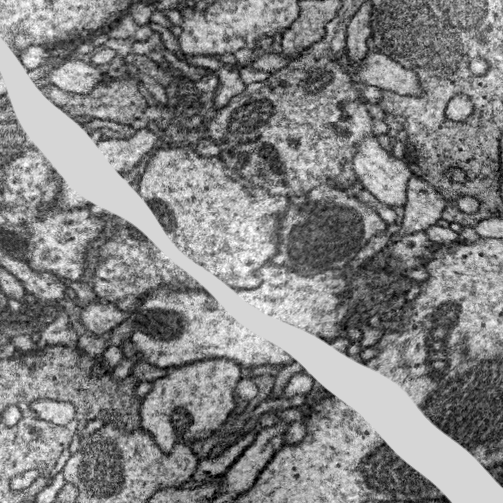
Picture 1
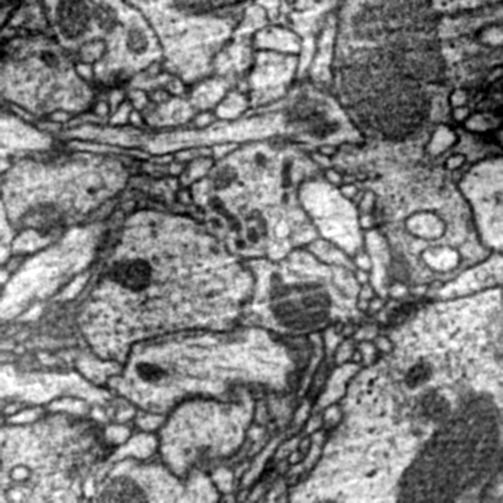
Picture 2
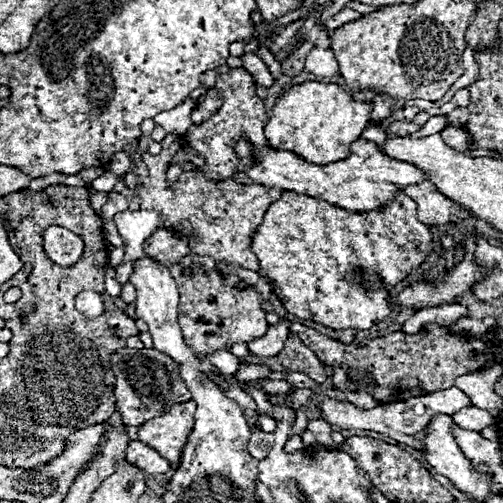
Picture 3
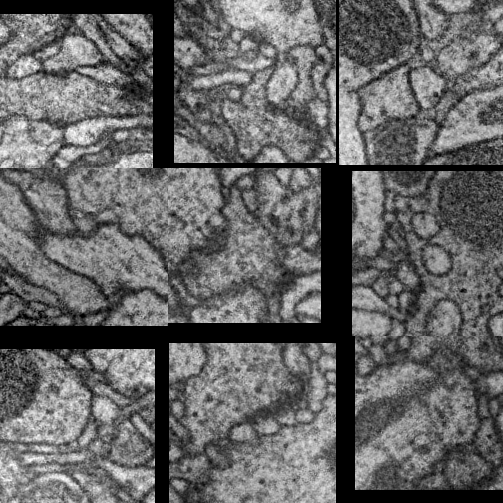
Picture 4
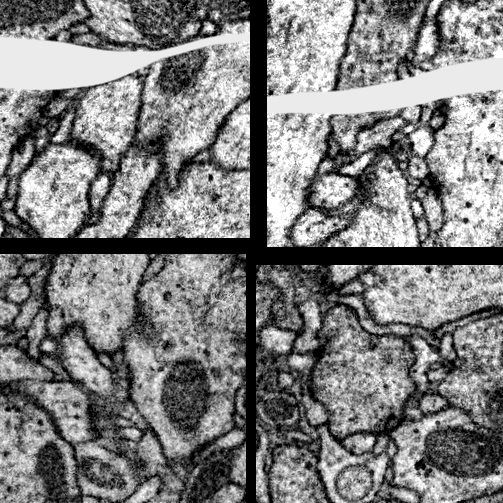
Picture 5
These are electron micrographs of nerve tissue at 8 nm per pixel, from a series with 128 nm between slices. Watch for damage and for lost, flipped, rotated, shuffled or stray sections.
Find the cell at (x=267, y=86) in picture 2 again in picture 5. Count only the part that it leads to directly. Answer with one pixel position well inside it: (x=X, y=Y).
(x=297, y=500)

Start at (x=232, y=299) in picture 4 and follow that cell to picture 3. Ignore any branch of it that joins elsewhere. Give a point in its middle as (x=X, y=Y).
(x=242, y=113)

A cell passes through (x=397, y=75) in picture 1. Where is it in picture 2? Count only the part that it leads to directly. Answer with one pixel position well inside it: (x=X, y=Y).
(x=317, y=118)

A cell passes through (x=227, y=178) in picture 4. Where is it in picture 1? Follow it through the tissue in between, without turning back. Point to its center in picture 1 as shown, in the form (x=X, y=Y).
(x=229, y=84)

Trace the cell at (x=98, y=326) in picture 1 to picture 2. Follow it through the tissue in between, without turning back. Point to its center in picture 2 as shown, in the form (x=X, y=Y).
(x=95, y=370)

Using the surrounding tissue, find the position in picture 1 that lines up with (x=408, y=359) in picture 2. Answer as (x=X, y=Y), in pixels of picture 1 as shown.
(x=435, y=294)

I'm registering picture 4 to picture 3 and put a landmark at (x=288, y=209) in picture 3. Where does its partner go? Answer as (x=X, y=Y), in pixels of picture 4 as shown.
(x=189, y=266)

